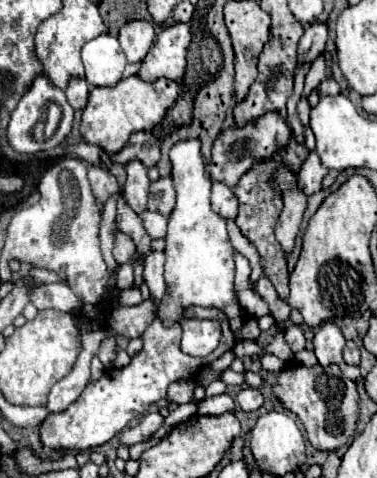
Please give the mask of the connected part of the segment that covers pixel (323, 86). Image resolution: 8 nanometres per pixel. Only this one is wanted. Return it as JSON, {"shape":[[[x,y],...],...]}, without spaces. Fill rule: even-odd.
{"shape":[[[325,78],[325,80],[319,82],[317,92],[319,92],[321,96],[335,96],[335,94],[341,92],[341,88],[339,88],[339,84],[337,84],[333,78]]]}

